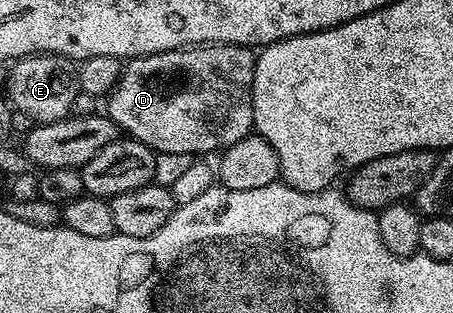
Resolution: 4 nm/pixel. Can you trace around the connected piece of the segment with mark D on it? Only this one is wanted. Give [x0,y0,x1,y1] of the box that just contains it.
[105,44,256,158]

